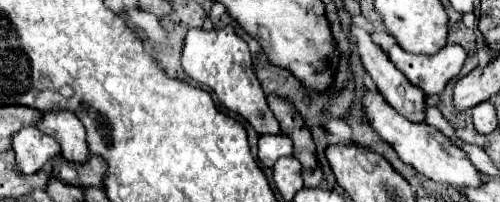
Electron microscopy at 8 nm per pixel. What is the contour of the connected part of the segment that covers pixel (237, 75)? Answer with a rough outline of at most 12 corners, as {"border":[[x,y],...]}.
{"border":[[232,26],[190,28],[182,68],[252,124],[280,134]]}

